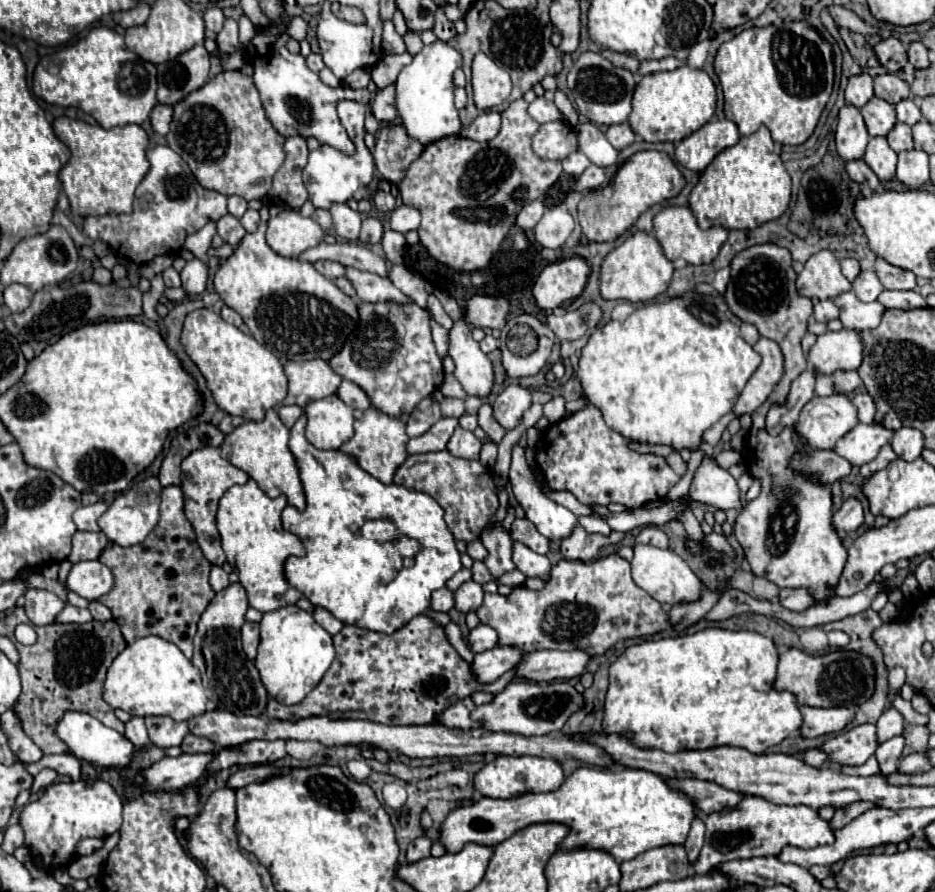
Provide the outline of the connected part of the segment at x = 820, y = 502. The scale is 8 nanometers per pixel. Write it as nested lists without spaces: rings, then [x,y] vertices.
[[[749,468],[749,470],[755,478],[761,480],[763,488],[759,498],[747,502],[745,508],[739,512],[735,522],[735,536],[751,564],[751,572],[755,576],[763,576],[771,580],[779,588],[805,588],[811,592],[817,604],[825,604],[835,594],[835,586],[839,584],[839,576],[847,560],[847,550],[843,548],[841,538],[831,526],[831,516],[833,516],[831,492],[823,484],[809,484],[805,492],[773,492],[767,482],[767,476],[761,474],[759,468]]]

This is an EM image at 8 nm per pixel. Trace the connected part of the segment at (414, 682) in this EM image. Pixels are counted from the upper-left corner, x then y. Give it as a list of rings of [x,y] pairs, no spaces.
[[[425,614],[415,616],[411,622],[407,622],[403,628],[395,630],[393,634],[381,634],[363,630],[357,626],[343,626],[339,634],[333,636],[337,656],[311,694],[299,704],[285,706],[277,700],[269,700],[265,708],[265,716],[269,718],[307,718],[307,714],[335,714],[335,718],[371,718],[371,722],[383,722],[387,726],[417,726],[417,724],[433,724],[435,714],[443,710],[443,706],[449,706],[451,702],[459,698],[471,696],[473,690],[487,690],[491,694],[497,694],[503,690],[513,678],[515,672],[505,672],[499,680],[493,684],[479,684],[475,678],[471,678],[469,664],[461,660],[461,656],[455,652],[455,648],[447,642],[445,632],[441,626],[437,626],[431,618]]]

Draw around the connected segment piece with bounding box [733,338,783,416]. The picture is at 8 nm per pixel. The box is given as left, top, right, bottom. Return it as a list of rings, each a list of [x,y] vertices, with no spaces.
[[[759,338],[753,350],[759,352],[763,360],[761,360],[761,366],[749,378],[747,386],[743,388],[743,392],[739,394],[733,406],[733,412],[737,416],[745,412],[751,414],[755,408],[759,408],[767,400],[767,396],[773,392],[779,378],[783,376],[783,354],[773,340]]]

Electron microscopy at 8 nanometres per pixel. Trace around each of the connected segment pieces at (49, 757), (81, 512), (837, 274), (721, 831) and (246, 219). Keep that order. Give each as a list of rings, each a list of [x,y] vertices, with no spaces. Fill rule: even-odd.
[[[45,754],[39,762],[27,766],[27,770],[31,770],[31,774],[39,774],[43,768],[53,768],[59,774],[69,776],[71,780],[81,778],[81,762],[77,758],[73,758],[71,754]]]
[[[97,502],[91,506],[81,506],[75,514],[73,514],[73,522],[77,526],[77,530],[89,530],[89,532],[99,532],[97,526],[97,518],[107,510],[105,502]]]
[[[821,250],[805,262],[803,272],[797,276],[797,290],[807,298],[827,300],[851,290],[851,282],[841,274],[835,254],[831,250]]]
[[[745,796],[735,808],[709,814],[705,818],[707,834],[699,858],[691,864],[695,874],[707,874],[721,862],[753,856],[777,856],[785,844],[799,848],[815,848],[835,840],[829,822],[809,806],[779,806],[765,798]]]
[[[249,208],[249,210],[243,214],[241,224],[243,224],[243,228],[245,228],[247,232],[255,232],[257,226],[259,226],[259,212],[253,210],[253,208]]]

